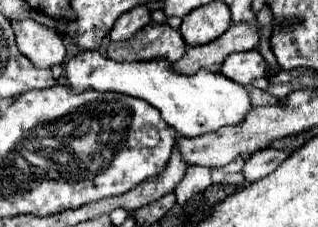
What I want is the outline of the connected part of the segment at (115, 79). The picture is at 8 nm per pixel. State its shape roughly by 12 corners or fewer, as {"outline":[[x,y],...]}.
{"outline":[[168,59],[66,63],[70,87],[144,99],[182,137],[246,117],[250,99],[222,73],[182,75]]}

